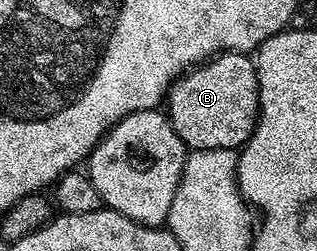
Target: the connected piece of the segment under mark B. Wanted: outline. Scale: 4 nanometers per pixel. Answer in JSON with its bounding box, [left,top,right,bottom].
[168,53,258,150]

